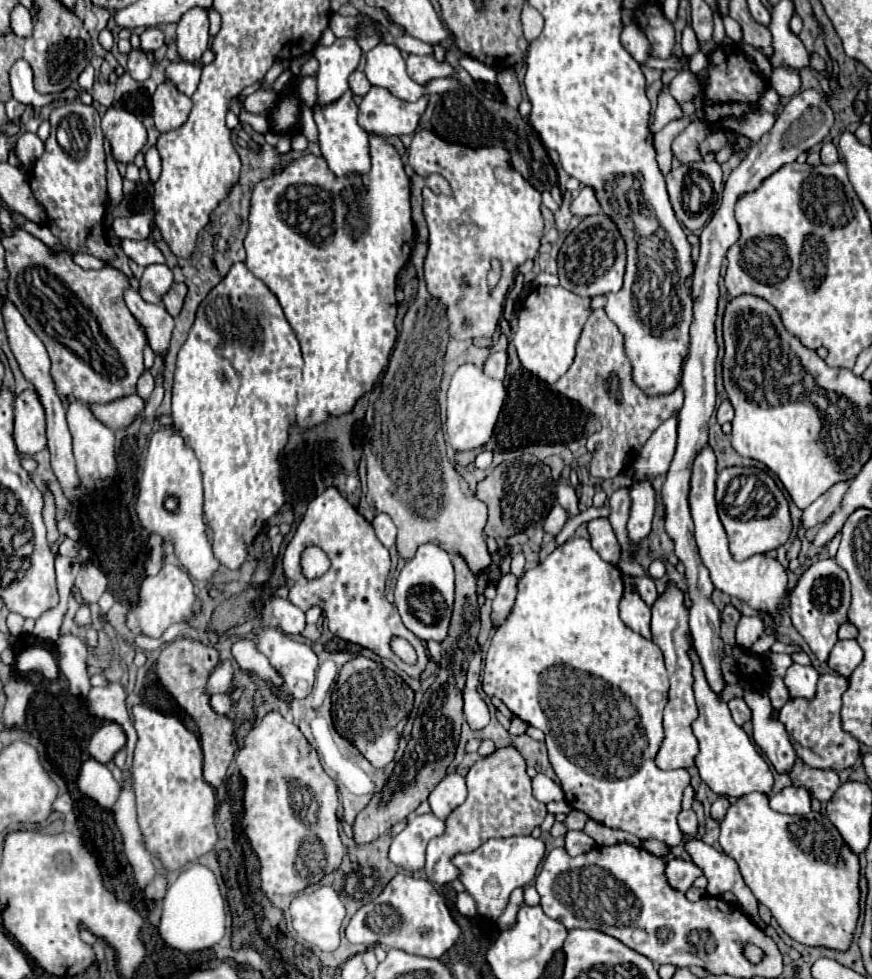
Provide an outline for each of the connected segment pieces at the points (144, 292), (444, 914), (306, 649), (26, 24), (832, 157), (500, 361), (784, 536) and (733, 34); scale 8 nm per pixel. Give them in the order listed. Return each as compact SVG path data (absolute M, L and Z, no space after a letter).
M148 265L140 279L140 295L148 303L160 303L162 295L172 287L174 277L168 265Z
M398 873L384 887L376 901L360 907L346 927L346 939L350 943L376 945L384 943L394 949L402 949L420 957L442 957L458 939L460 927L452 919L444 899L432 887L430 881L412 877L408 873Z
M264 629L258 631L258 649L284 677L284 689L292 697L304 699L310 695L318 671L318 655L308 643L294 641L278 629Z
M22 5L14 7L14 11L10 15L10 25L12 25L14 35L30 37L32 35L32 15L30 15L30 11Z
M824 143L822 151L820 151L820 159L824 165L832 165L838 161L838 149L832 143Z
M507 350L498 351L490 356L484 365L483 371L486 373L486 375L490 375L490 377L496 377L496 379L505 379L507 364Z
M726 467L716 477L718 515L730 541L730 553L736 561L744 561L756 553L774 551L784 545L792 531L788 501L776 481L756 467Z
M730 16L723 18L723 24L726 35L730 37L735 43L740 43L742 40L742 29L737 21Z

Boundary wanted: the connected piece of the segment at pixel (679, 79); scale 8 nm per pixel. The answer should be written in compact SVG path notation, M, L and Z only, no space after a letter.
M680 71L670 83L670 93L678 103L692 101L692 97L698 91L700 91L700 83L692 71Z

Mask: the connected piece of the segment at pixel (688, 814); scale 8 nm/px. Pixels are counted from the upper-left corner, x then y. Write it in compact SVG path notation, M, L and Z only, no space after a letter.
M680 811L678 813L678 827L682 829L682 833L694 837L696 835L696 829L698 829L698 819L694 815L694 811Z

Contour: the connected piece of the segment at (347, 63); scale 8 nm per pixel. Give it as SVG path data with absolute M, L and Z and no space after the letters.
M342 37L334 45L318 45L314 51L318 59L318 101L332 103L348 89L348 75L358 67L362 49L354 39Z

